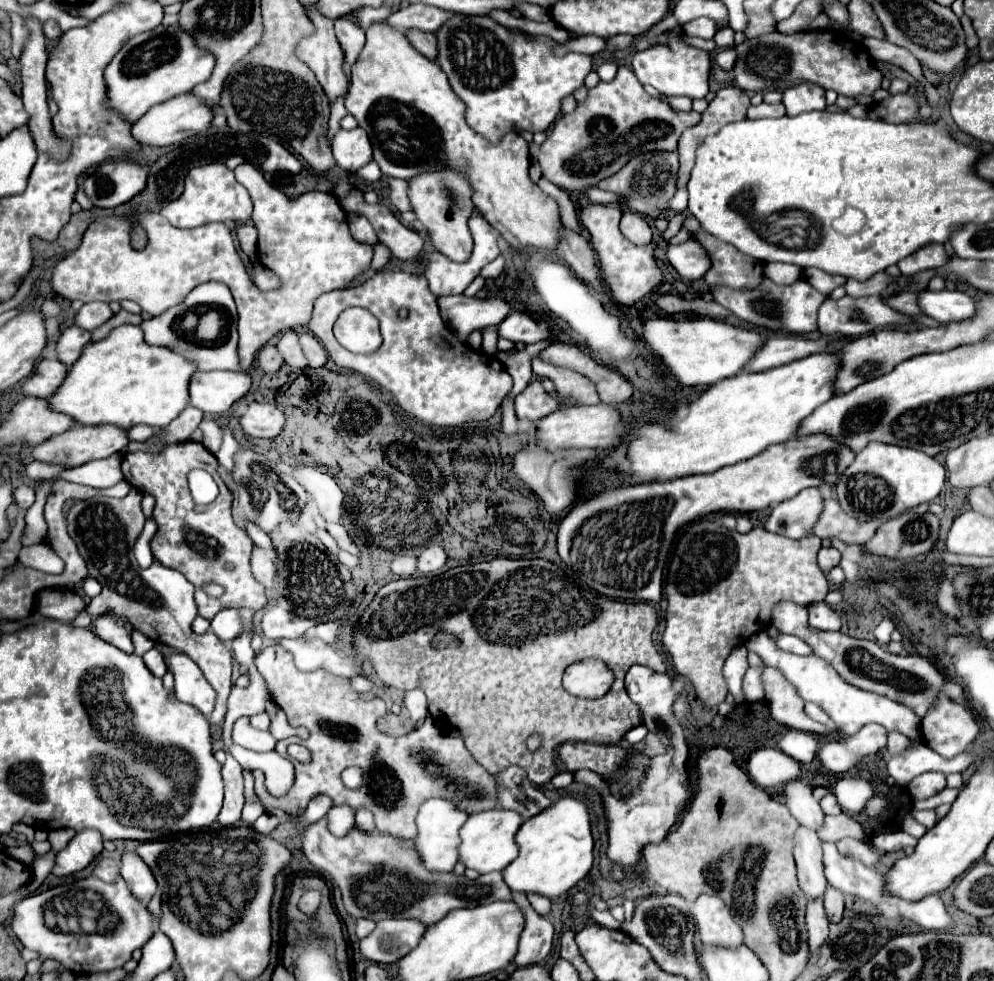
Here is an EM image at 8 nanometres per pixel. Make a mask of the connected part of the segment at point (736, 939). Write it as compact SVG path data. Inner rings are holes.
M702 894L692 906L692 916L704 944L728 948L736 948L742 944L742 930L732 920L730 908L720 898Z

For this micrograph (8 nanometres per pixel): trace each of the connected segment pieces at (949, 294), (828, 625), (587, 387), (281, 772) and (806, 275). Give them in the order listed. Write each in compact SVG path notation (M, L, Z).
M924 290L918 294L918 304L926 316L932 316L942 324L962 322L964 318L972 318L972 314L976 314L974 298L960 290Z
M828 604L808 606L808 622L816 630L840 630L840 618Z
M538 354L532 358L532 370L538 376L550 378L556 384L560 396L574 396L580 404L600 404L598 390L592 380L576 374L574 370L564 370L564 366L552 366L544 362Z
M230 744L228 752L230 752L232 758L238 760L238 764L242 768L248 768L248 770L260 768L266 774L266 788L272 796L282 796L292 788L292 784L294 784L294 766L288 758L282 758L276 752L258 754L258 752L246 750L238 744Z
M816 268L804 270L804 272L802 272L802 278L804 278L810 286L814 286L816 290L820 290L824 296L828 296L834 288L838 288L838 286L842 286L842 284L846 282L846 278L842 278L842 276L828 274L828 272L816 270Z

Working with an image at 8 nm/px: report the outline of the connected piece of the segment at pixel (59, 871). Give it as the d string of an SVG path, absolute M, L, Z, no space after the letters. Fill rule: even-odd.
M82 830L68 842L64 850L58 852L52 874L70 876L86 868L100 852L102 852L102 836L98 834L98 830Z

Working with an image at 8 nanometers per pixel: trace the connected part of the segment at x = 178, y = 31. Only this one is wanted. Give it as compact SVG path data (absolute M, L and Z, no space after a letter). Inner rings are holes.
M178 24L158 26L156 30L142 32L128 40L106 66L106 106L118 112L126 122L134 124L140 116L144 116L144 112L148 112L148 108L186 94L196 84L206 82L212 74L212 68L214 56L206 50L200 50L192 36Z

